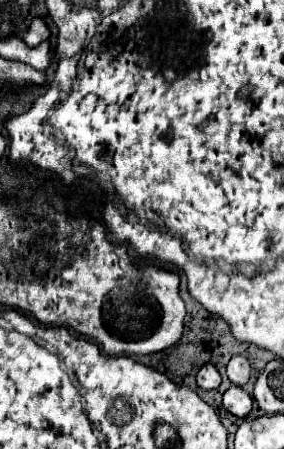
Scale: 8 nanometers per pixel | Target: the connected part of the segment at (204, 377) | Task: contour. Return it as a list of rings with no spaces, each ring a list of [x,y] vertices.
[[[204,364],[196,374],[196,382],[204,390],[214,390],[220,386],[220,374],[212,364]]]

